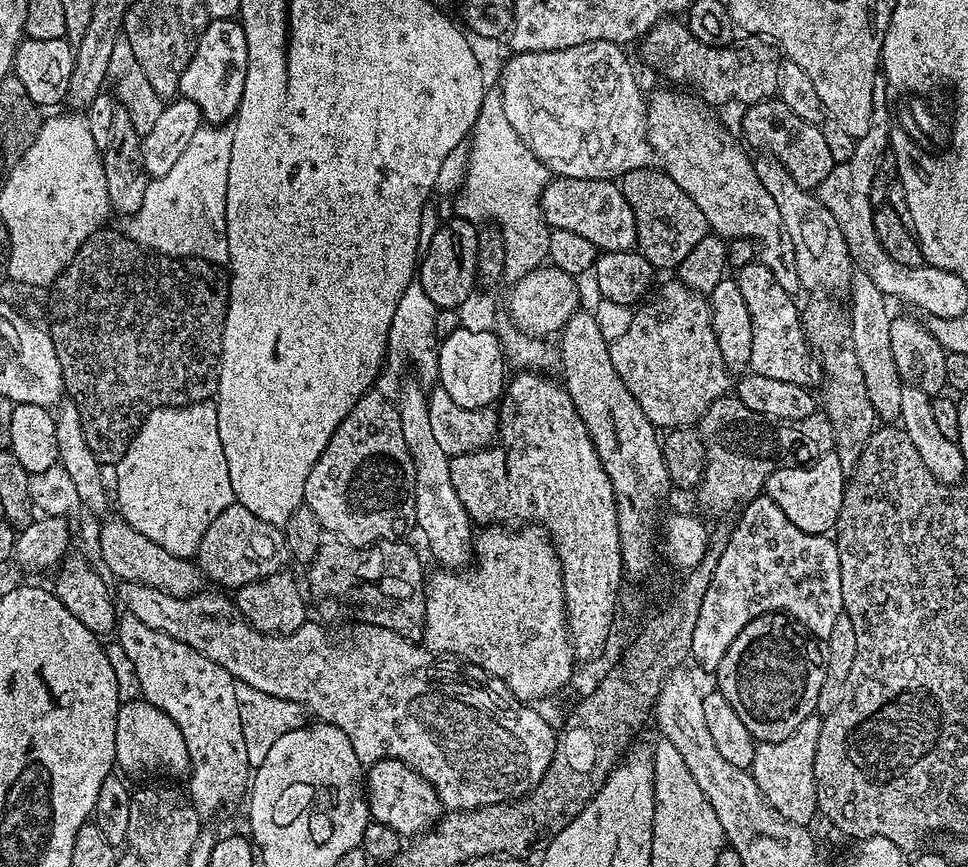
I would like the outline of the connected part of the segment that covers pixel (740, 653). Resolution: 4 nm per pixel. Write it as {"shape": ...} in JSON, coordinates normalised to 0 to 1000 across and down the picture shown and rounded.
{"shape":[[[792,706],[783,713],[779,713],[769,723],[767,731],[762,731],[758,736],[758,740],[754,740],[754,750],[750,750],[750,754],[746,754],[746,764],[741,768],[738,776],[738,783],[740,783],[739,792],[750,805],[750,810],[754,810],[754,814],[758,814],[758,824],[762,824],[762,828],[767,828],[767,834],[771,836],[771,842],[775,842],[778,854],[787,858],[808,856],[808,851],[816,851],[816,847],[820,847],[820,842],[824,841],[824,837],[827,837],[833,828],[839,826],[843,821],[845,800],[849,797],[852,755],[853,752],[849,746],[848,739],[840,734],[839,730],[826,723],[817,710],[808,706]]]}

